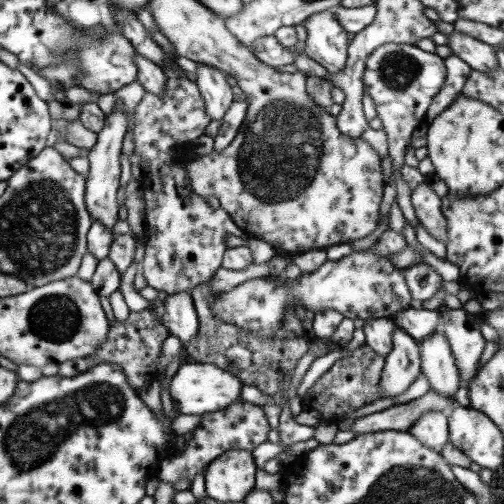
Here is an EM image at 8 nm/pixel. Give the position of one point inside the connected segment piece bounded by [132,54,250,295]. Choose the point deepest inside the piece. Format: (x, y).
(185, 242)

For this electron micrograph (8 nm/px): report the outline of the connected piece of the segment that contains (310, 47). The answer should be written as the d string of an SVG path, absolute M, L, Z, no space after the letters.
M331 9L312 14L304 23L307 28L305 53L332 75L344 70L349 47L348 33Z

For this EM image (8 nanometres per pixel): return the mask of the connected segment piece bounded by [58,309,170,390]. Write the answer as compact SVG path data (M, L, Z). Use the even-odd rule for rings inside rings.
M150 309L141 312L129 312L128 318L124 321L115 321L109 327L109 334L106 342L96 350L92 356L84 359L74 359L72 361L62 362L59 365L59 373L64 377L72 377L82 374L84 371L100 364L101 362L115 362L127 375L128 384L138 390L153 379L156 379L157 360L162 354L164 340L169 338L168 329L161 322L160 316L154 315ZM160 321L160 323L155 323Z

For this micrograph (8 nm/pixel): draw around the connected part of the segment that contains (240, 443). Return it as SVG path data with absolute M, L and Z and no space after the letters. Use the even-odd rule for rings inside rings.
M242 398L234 404L200 418L198 425L191 430L185 440L184 451L164 459L159 466L158 477L169 483L176 483L185 478L191 482L196 474L205 474L207 466L227 450L239 448L252 452L258 444L268 440L268 432L272 428L266 416L266 407L244 401Z

